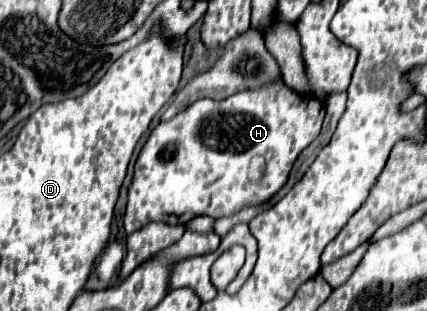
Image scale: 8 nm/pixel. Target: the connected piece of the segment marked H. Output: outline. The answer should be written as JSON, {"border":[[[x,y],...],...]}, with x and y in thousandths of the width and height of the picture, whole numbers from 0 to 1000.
{"border":[[[644,257],[630,270],[616,270],[607,283],[593,289],[574,289],[574,296],[555,296],[527,322],[504,322],[475,315],[447,334],[438,350],[419,360],[396,392],[377,392],[344,444],[321,521],[316,521],[316,553],[311,553],[311,585],[302,598],[302,643],[297,643],[297,675],[293,675],[293,740],[297,752],[326,740],[330,727],[349,720],[349,714],[391,714],[391,720],[424,720],[433,727],[443,707],[452,707],[457,695],[494,695],[494,701],[513,701],[513,695],[536,695],[546,682],[555,682],[569,662],[588,662],[588,656],[611,656],[621,643],[630,643],[667,585],[672,566],[686,540],[686,521],[696,514],[696,502],[747,437],[752,424],[752,392],[761,373],[761,341],[747,315],[738,309],[719,309],[719,302],[696,302],[681,283],[672,283],[663,270],[663,257]]]}

